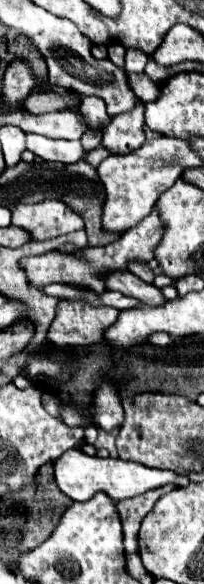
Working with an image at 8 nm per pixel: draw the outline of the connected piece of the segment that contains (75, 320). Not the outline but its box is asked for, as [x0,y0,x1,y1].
[49,300,119,346]

